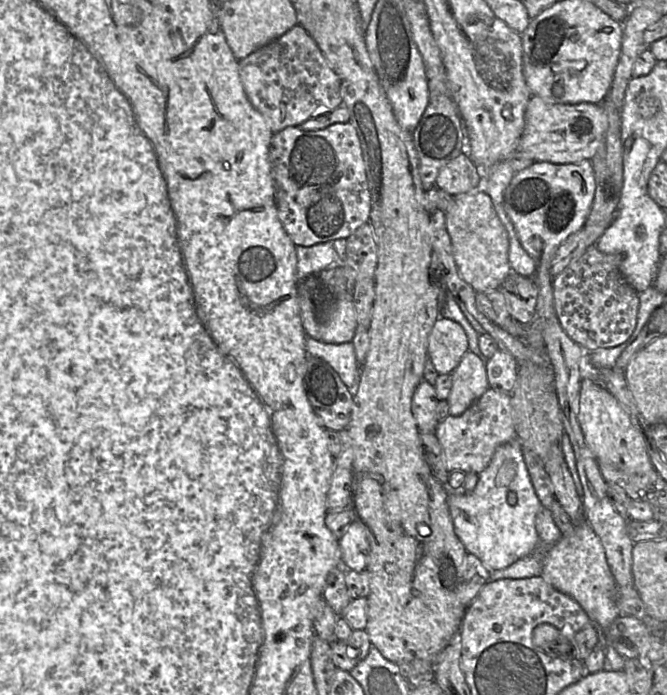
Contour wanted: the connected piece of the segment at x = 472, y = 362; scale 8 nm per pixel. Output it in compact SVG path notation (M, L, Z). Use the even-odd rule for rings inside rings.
M467 351L451 373L452 388L447 399L449 415L463 414L489 388L486 368L472 351Z

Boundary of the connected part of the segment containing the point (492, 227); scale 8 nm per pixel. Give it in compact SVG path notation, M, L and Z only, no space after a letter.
M478 189L454 196L445 218L454 260L462 278L476 292L499 289L512 272L508 261L509 240L489 195L483 189Z

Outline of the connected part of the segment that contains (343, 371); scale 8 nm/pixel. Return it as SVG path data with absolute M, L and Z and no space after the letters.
M307 335L306 336L306 349L307 349L307 354L318 356L324 359L338 373L343 383L349 388L354 399L354 395L356 394L358 384L360 382L361 365L359 365L359 363L357 362L355 349L354 349L354 345L352 341L344 342L340 344L325 343L323 341L319 341Z

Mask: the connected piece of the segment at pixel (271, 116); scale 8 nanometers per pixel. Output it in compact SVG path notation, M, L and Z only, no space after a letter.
M299 24L246 58L239 60L239 74L245 94L266 119L273 133L288 126L300 126L320 113L329 112L342 104L340 80L330 67L317 43Z

